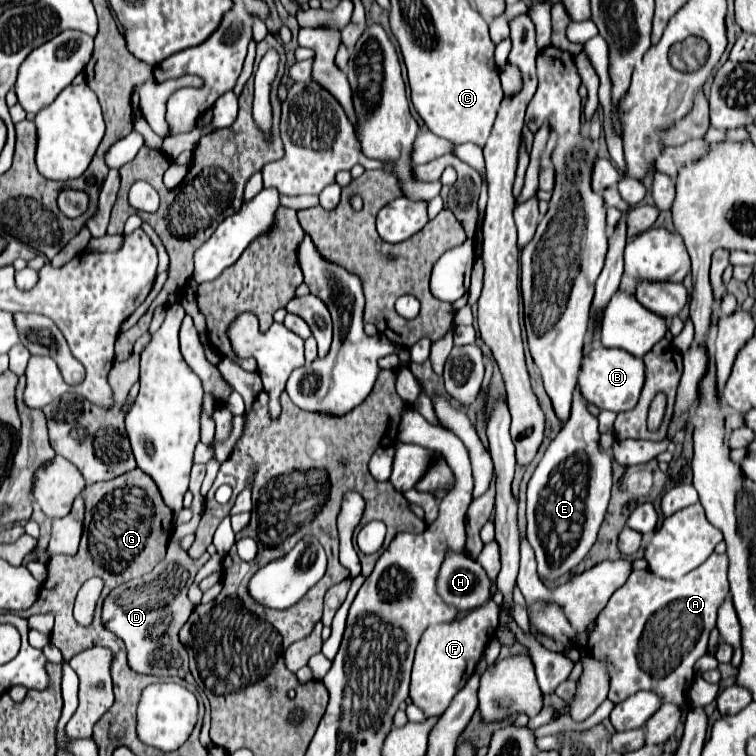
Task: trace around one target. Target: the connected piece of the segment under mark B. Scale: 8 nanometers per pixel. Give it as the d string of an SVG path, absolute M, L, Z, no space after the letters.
M596 346L582 358L578 390L586 402L598 406L600 410L612 410L612 412L632 410L632 406L636 406L638 402L642 386L644 386L644 362L624 350Z

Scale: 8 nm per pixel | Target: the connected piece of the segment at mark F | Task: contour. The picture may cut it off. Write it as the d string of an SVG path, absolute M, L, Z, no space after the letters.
M494 539L484 545L477 561L485 569L492 581L491 598L480 608L468 612L464 618L456 618L448 624L434 624L424 634L416 648L414 668L412 668L412 682L410 682L410 698L412 702L424 712L426 718L440 716L450 706L452 698L462 690L462 686L468 682L476 662L482 658L482 652L486 648L488 638L496 632L496 602L492 600L493 594L497 591L496 579L501 568L499 545Z

